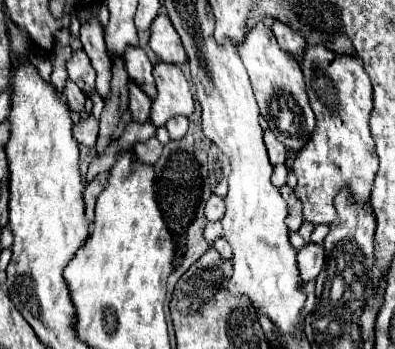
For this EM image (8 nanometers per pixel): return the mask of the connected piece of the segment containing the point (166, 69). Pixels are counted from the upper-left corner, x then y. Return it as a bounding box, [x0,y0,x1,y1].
[150,62,194,128]

